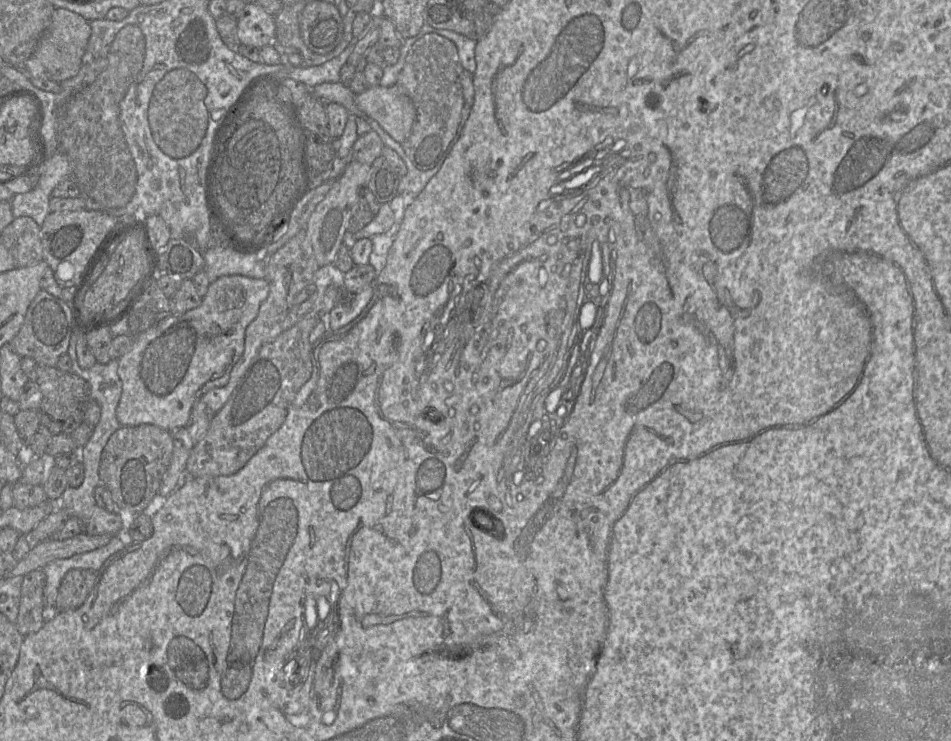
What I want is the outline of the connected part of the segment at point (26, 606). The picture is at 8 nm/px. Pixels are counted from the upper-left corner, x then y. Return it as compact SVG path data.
M43 569L33 570L23 577L19 613L15 626L23 636L36 633L45 623L44 588L46 575Z

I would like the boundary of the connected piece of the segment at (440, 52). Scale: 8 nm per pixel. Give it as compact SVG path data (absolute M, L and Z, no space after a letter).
M430 33L414 43L398 75L397 84L416 109L411 133L401 146L421 171L435 167L456 134L464 105L463 71L456 45L443 36Z

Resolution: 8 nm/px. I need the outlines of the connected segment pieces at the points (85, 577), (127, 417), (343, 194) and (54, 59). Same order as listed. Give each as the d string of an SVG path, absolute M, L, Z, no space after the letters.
M72 569L61 581L55 602L57 612L79 608L92 591L97 579L97 572L88 569Z
M242 275L221 276L209 284L208 291L203 297L199 307L188 310L182 314L171 314L146 331L134 336L131 349L118 359L117 371L122 382L122 394L116 408L116 417L121 426L151 424L169 432L185 427L189 421L192 407L200 400L201 396L213 388L222 387L227 384L233 366L238 362L244 352L246 328L258 315L260 305L267 298L268 294L269 284L264 278L250 278Z
M350 161L344 173L335 180L325 198L316 206L311 214L306 233L311 242L318 267L333 264L343 244L353 206L361 195L361 190L367 187L370 178L371 165L358 161Z
M56 8L35 51L24 63L25 68L36 79L47 79L61 83L73 78L80 70L91 32L90 22L82 16L67 9Z

